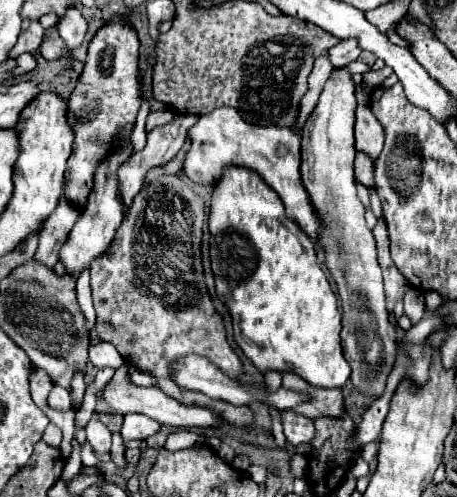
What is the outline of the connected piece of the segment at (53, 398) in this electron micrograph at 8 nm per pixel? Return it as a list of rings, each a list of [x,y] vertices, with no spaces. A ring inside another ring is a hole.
[[[54,386],[52,392],[48,394],[48,406],[54,410],[70,410],[70,394],[62,386]]]

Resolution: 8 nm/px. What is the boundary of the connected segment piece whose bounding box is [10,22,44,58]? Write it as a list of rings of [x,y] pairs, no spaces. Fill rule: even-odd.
[[[32,22],[28,28],[22,28],[22,34],[18,36],[18,42],[14,50],[10,50],[10,58],[18,58],[24,52],[36,52],[42,42],[44,28],[38,22]]]

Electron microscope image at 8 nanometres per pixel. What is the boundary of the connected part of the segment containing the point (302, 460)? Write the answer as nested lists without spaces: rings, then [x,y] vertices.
[[[294,454],[292,460],[290,460],[290,466],[292,466],[292,474],[294,474],[296,478],[302,478],[302,472],[306,472],[308,460],[306,460],[306,456],[302,456],[302,454]]]

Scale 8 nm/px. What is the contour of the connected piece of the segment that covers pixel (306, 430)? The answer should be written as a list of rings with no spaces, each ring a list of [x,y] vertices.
[[[292,410],[280,412],[280,420],[284,426],[284,436],[292,446],[306,444],[314,438],[314,420],[300,416]]]

